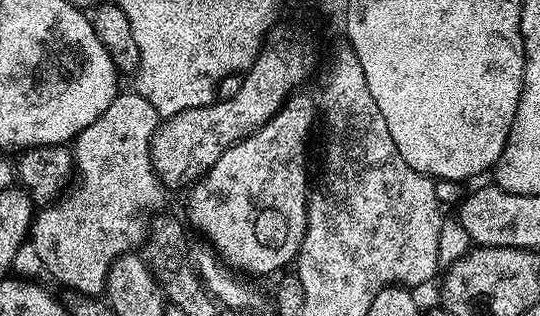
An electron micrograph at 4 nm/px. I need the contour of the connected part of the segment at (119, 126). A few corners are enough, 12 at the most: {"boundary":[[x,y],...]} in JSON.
{"boundary":[[121,91],[70,148],[74,183],[35,213],[41,266],[103,297],[163,210],[162,117]]}

